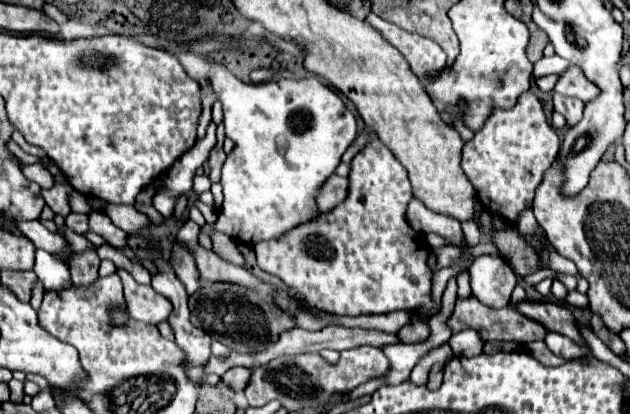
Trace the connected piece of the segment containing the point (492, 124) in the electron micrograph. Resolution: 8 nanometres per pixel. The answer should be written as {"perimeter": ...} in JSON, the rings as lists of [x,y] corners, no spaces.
{"perimeter":[[[525,92],[513,108],[491,110],[485,124],[465,144],[461,168],[477,190],[483,210],[515,224],[519,212],[533,202],[535,190],[559,148],[561,136],[547,122],[541,100],[533,92]]]}

